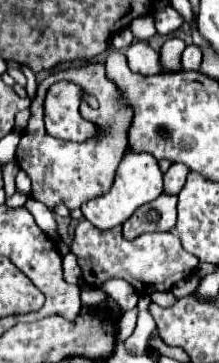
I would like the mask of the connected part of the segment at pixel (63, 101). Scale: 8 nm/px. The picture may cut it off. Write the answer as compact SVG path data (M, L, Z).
M62 80L56 82L46 96L46 128L52 130L50 134L70 142L84 142L92 138L98 128L84 120L78 112L82 97L91 107L95 107L96 100L90 95L83 95L78 84Z

